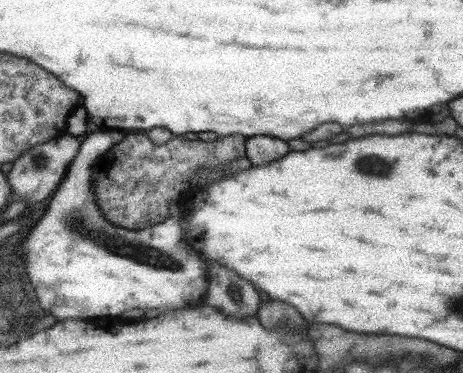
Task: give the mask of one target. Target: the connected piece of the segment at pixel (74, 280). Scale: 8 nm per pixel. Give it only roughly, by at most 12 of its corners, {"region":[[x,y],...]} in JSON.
{"region":[[89,134],[19,241],[57,319],[179,309],[207,291],[181,215],[131,231],[94,202],[124,136]]}

